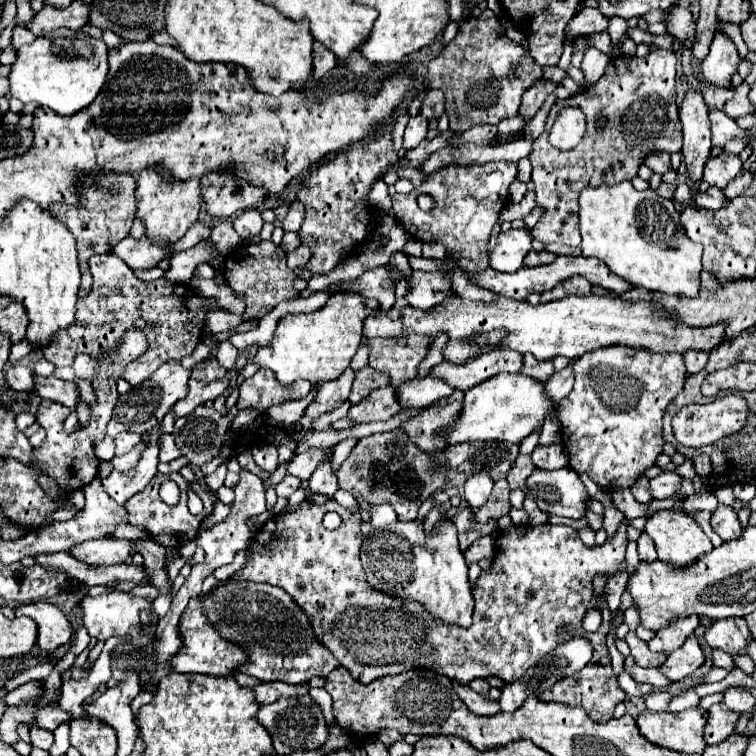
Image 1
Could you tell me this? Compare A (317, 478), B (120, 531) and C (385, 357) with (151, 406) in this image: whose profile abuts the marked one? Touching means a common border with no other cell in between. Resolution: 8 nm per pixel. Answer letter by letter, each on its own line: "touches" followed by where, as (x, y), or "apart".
A: apart
B: apart
C: apart

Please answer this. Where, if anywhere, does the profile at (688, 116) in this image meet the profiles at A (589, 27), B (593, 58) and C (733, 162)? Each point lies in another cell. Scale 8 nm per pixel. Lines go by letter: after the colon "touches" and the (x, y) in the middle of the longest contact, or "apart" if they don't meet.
A: apart
B: apart
C: touches (702, 166)

